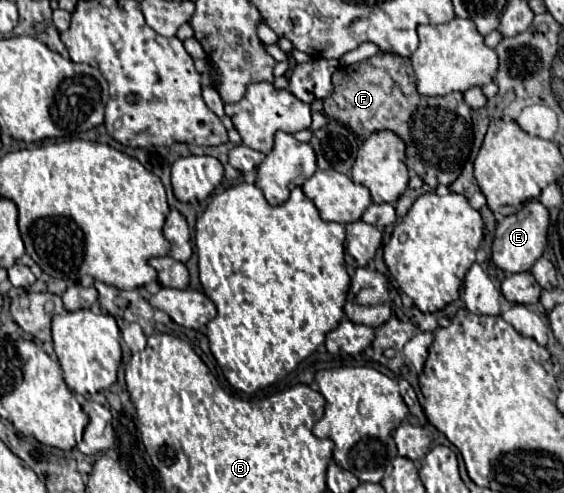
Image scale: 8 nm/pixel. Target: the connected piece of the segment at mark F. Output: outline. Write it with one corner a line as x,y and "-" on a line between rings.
378,53
356,65
340,65
334,75
334,93
324,99
324,113
346,123
362,141
376,131
392,131
406,143
406,159
426,185
450,185
458,179
472,149
470,107
460,93
424,97
416,91
410,59

